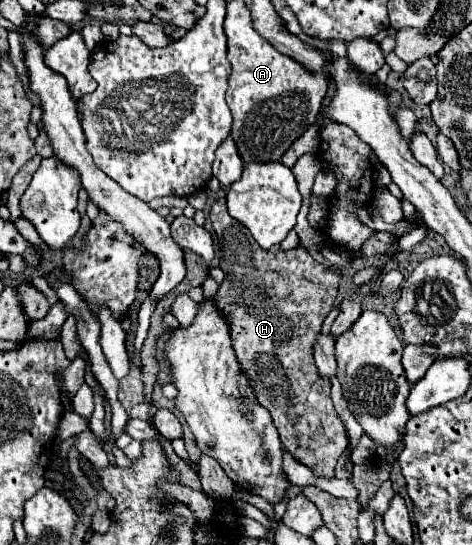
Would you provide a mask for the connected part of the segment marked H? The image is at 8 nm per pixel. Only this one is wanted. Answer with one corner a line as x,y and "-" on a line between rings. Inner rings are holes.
225,198
215,201
210,217
222,251
220,269
226,273
226,279
216,293
216,301
226,311
232,329
232,345
236,349
240,367
244,369
244,373
248,373
248,377
252,377
252,389
256,391
256,395
260,395
260,403
272,413
284,449
290,451
294,457
300,457
302,463
308,465
318,477
330,479
334,477
334,467
340,455
348,447
348,439
344,433
344,425
340,423
332,407
330,383
328,379
320,379
314,365
312,349
338,293
340,271
328,269
322,263
314,261
304,247
296,247
286,252
281,250
279,245
260,249
248,229
244,229
244,225
230,217

